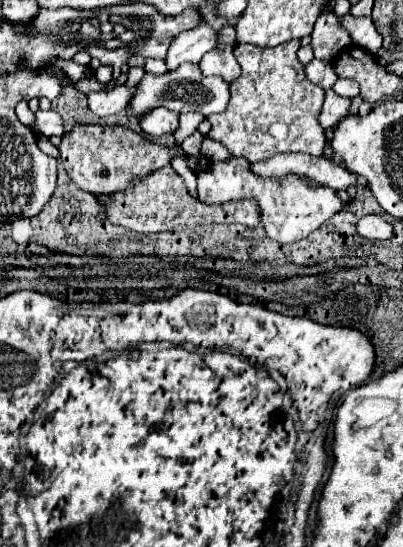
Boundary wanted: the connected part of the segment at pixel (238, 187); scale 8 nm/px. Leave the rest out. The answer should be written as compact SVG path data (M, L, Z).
M232 158L230 162L212 164L210 172L198 176L198 198L204 204L224 204L230 200L250 198L260 204L262 224L270 238L280 244L290 244L306 238L310 232L320 228L330 216L344 208L342 200L330 188L318 188L318 184L306 184L296 176L286 176L278 180L262 180L254 176L248 168L250 164L242 158Z

